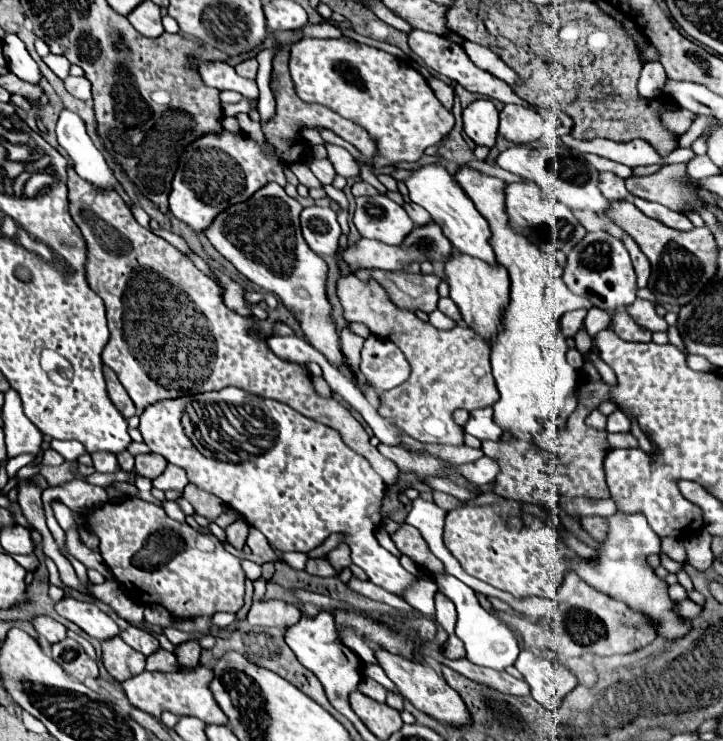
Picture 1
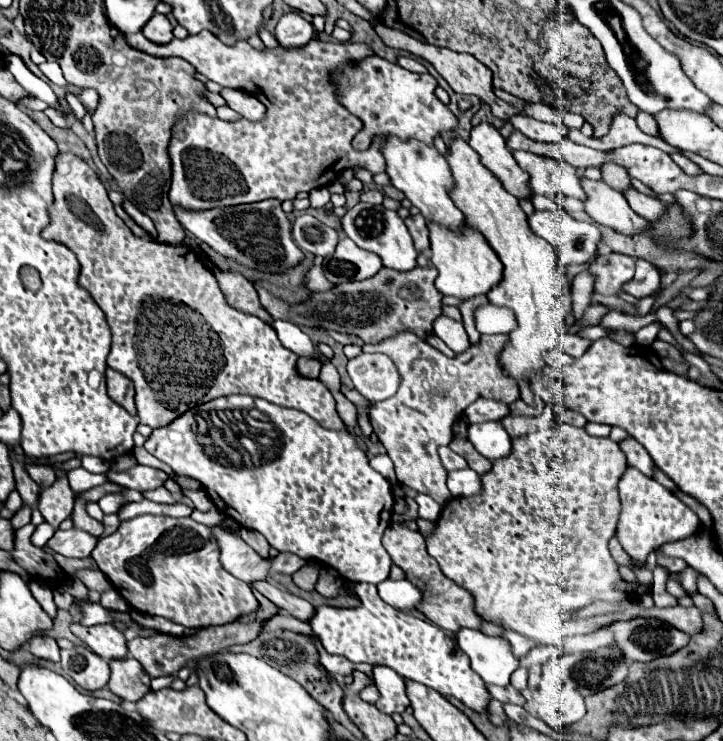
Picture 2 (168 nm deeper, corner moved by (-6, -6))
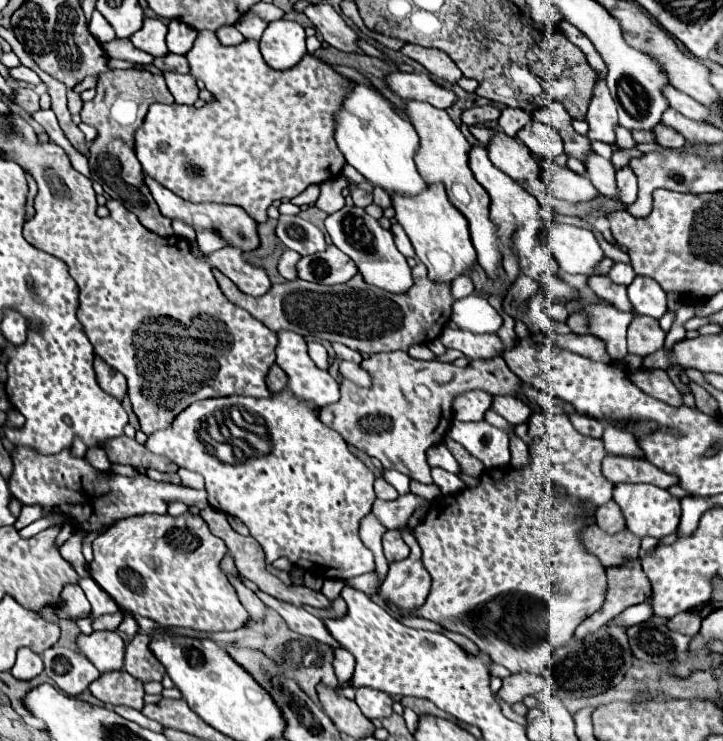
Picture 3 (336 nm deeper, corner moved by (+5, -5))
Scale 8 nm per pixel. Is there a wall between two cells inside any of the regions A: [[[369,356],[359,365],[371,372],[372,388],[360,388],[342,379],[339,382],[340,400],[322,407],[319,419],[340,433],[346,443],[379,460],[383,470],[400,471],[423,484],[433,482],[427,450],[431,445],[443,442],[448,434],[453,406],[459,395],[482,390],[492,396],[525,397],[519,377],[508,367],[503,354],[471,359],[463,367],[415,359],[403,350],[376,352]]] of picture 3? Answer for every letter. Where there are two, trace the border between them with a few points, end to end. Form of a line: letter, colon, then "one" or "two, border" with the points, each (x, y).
A: one

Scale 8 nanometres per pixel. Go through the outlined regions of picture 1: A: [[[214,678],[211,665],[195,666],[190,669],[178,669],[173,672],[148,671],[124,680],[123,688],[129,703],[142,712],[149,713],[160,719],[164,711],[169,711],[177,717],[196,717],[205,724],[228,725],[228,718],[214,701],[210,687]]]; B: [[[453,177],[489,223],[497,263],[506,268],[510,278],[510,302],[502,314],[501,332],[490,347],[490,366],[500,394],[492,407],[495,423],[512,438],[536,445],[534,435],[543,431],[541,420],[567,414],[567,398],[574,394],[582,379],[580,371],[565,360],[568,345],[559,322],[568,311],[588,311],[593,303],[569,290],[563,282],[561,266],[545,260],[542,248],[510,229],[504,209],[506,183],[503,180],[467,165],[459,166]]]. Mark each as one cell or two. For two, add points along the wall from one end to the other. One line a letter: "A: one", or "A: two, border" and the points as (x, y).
A: one
B: one

